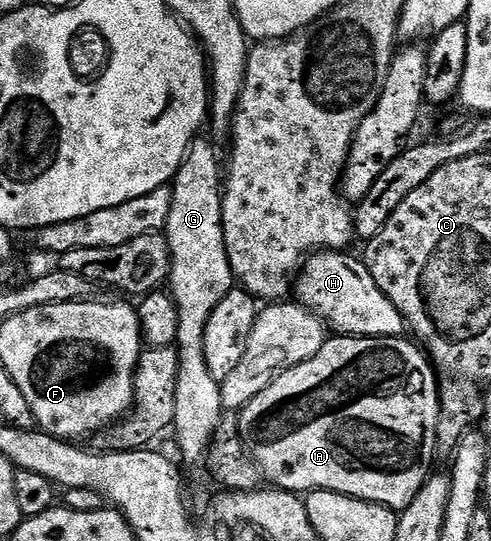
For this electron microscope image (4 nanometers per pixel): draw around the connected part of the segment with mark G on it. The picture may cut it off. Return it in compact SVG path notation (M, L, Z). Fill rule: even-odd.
M204 136L192 139L188 155L182 160L170 185L170 216L162 233L168 239L172 257L172 271L168 274L166 286L178 308L178 334L174 347L178 356L174 431L181 456L188 462L203 463L225 413L220 383L210 376L210 368L206 368L206 320L210 320L210 312L222 304L222 296L234 289L222 224L222 158L216 155L215 148Z

